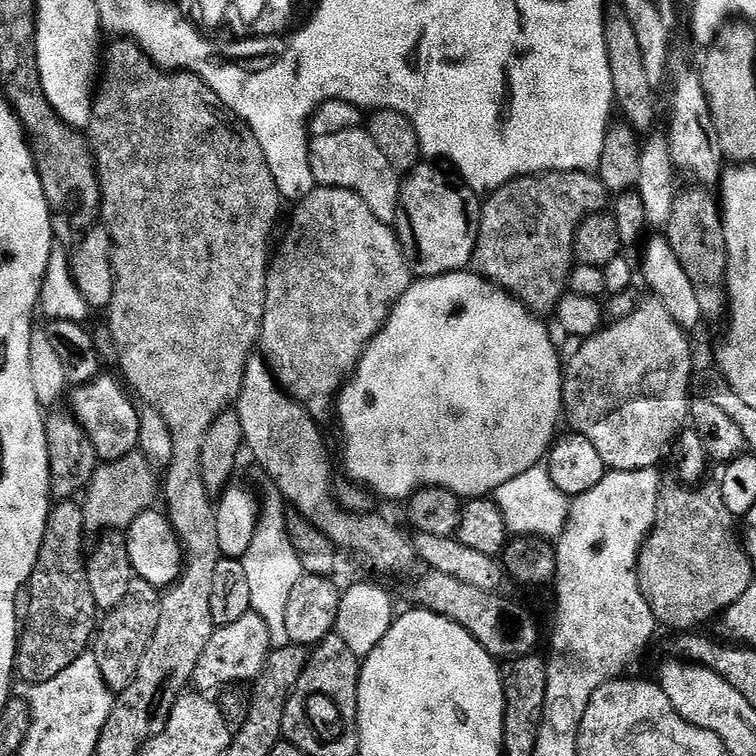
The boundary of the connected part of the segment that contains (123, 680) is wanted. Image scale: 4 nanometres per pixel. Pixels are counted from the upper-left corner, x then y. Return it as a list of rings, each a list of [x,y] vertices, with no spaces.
[[[135,578],[130,582],[126,598],[99,621],[94,636],[94,651],[98,658],[98,670],[102,670],[102,678],[114,694],[124,692],[138,674],[142,654],[146,654],[146,646],[150,646],[154,638],[154,630],[158,630],[161,595],[161,589]]]

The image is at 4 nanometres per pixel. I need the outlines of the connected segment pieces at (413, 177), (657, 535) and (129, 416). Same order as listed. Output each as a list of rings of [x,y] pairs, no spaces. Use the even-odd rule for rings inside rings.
[[[421,162],[407,173],[400,186],[400,208],[394,225],[408,268],[416,278],[465,271],[478,242],[481,197],[463,180],[447,176],[432,164],[435,163]]]
[[[701,482],[695,486],[683,483],[665,483],[660,489],[656,506],[656,523],[649,532],[644,545],[640,547],[640,557],[636,563],[636,573],[640,575],[640,589],[661,625],[669,624],[676,630],[692,630],[695,624],[708,620],[712,615],[723,614],[754,583],[754,569],[745,552],[745,545],[738,535],[738,520],[726,510],[719,483]]]
[[[100,374],[96,379],[80,387],[73,387],[71,415],[84,428],[90,438],[97,457],[107,462],[117,460],[137,451],[140,442],[140,412],[132,405],[129,389],[119,379]]]

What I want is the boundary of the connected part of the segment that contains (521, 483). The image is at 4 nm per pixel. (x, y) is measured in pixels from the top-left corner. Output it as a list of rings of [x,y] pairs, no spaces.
[[[537,466],[510,478],[510,482],[499,484],[494,490],[494,501],[504,515],[509,533],[516,538],[539,538],[555,541],[568,524],[570,498],[554,486],[547,467]]]

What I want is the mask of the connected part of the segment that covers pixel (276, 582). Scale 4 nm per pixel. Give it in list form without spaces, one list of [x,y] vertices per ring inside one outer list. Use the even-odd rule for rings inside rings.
[[[269,490],[258,508],[256,529],[252,541],[244,551],[242,561],[245,566],[247,581],[250,582],[251,611],[258,613],[266,622],[272,648],[284,648],[289,638],[286,634],[286,602],[290,602],[290,593],[298,586],[301,576],[305,575],[302,565],[298,562],[298,554],[294,554],[294,546],[288,533],[288,516],[286,501],[279,492]]]

